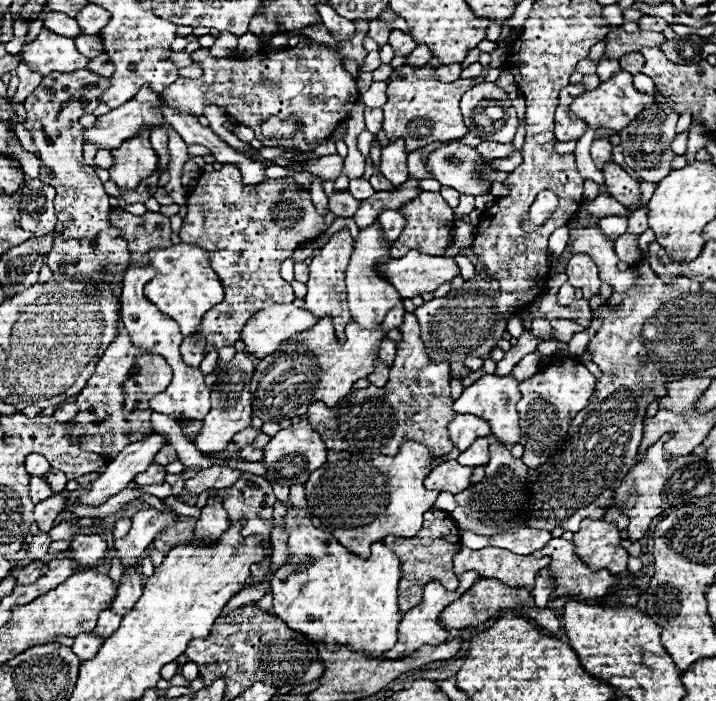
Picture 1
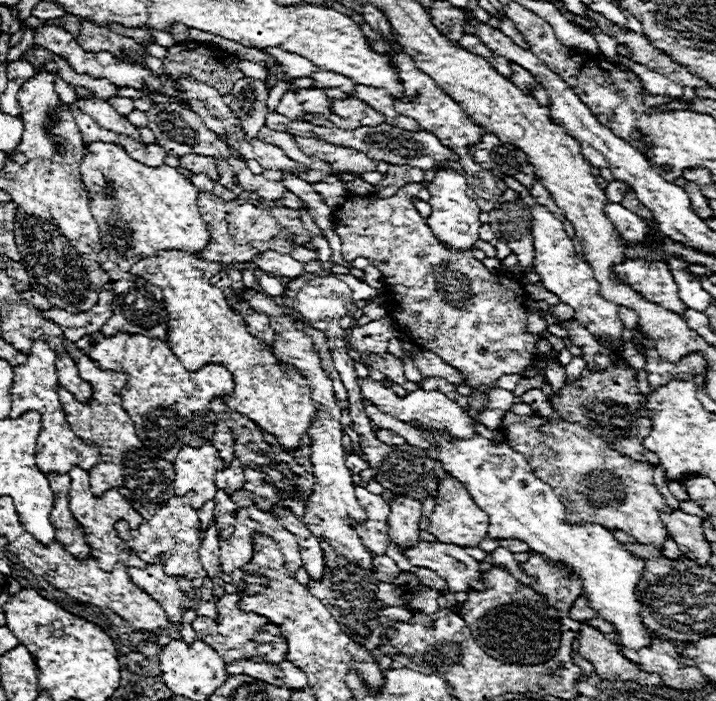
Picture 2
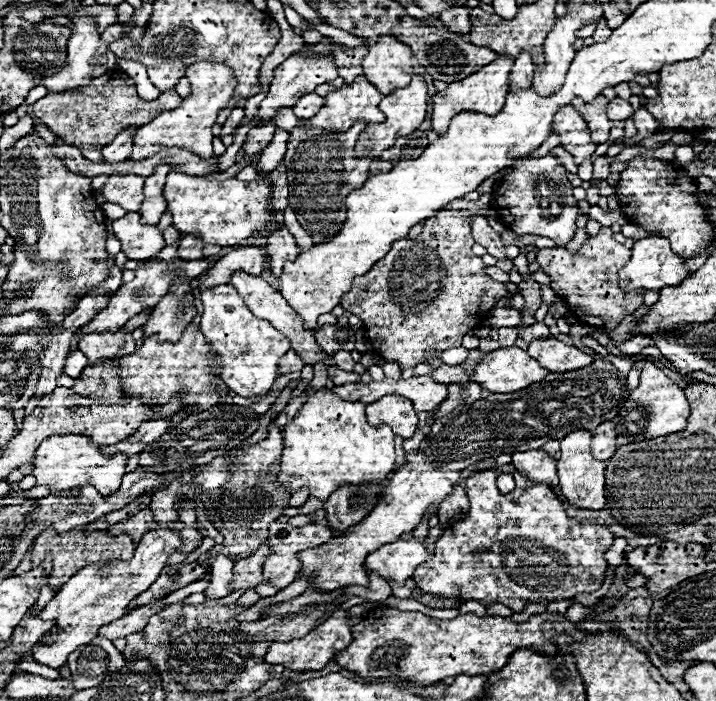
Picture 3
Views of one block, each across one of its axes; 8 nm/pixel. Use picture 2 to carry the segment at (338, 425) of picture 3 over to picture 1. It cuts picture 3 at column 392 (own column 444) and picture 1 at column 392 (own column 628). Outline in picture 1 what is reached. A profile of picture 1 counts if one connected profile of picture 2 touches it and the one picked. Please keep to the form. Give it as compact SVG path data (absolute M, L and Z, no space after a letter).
M298 508L286 512L286 532L290 536L290 560L274 574L274 580L270 582L274 592L274 614L282 618L292 630L302 632L314 642L324 642L328 650L336 650L336 646L346 646L354 652L368 656L382 656L384 652L392 650L392 646L398 640L396 632L402 620L396 604L396 588L400 582L398 556L382 542L372 544L370 558L354 556L342 544L338 544L338 540L332 534L314 528L310 518Z

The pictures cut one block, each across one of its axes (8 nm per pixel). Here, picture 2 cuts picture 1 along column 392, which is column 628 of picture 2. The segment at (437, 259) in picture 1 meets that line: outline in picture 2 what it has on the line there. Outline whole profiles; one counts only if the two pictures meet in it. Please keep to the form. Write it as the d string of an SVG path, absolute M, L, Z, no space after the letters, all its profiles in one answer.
M638 258L624 260L622 264L614 264L612 272L646 300L656 302L658 306L672 312L682 314L686 310L686 304L678 298L678 286L674 282L674 276L664 262Z

